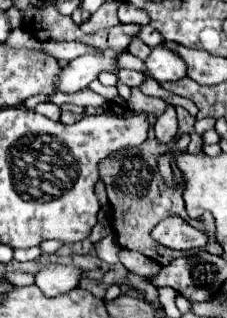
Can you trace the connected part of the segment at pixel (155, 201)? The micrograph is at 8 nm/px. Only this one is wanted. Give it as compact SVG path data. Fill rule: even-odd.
M154 131L148 133L148 141L144 141L140 147L130 147L124 151L118 151L114 157L102 159L100 179L106 183L108 201L112 205L112 229L116 231L116 239L120 247L130 251L140 251L142 255L154 259L160 265L168 265L172 259L182 257L184 251L174 251L168 247L162 247L152 239L152 229L156 223L166 219L168 215L182 215L186 221L190 221L184 199L178 189L166 187L166 183L160 179L156 163L160 155L160 143L154 137Z

